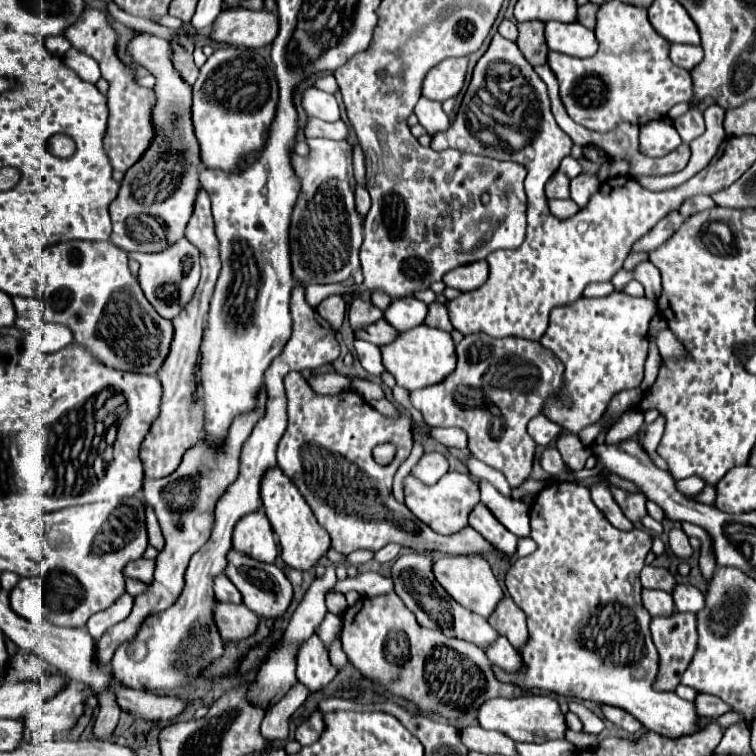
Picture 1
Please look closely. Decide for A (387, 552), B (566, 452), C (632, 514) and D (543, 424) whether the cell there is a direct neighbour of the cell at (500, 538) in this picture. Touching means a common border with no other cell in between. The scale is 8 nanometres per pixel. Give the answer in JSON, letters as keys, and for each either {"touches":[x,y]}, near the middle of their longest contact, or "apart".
{"A":"apart","B":"apart","C":"apart","D":"apart"}

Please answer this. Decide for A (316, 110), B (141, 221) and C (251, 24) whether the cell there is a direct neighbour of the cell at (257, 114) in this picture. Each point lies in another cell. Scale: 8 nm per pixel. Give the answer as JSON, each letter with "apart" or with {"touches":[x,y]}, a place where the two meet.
{"A":"apart","B":{"touches":[193,127]},"C":{"touches":[240,46]}}

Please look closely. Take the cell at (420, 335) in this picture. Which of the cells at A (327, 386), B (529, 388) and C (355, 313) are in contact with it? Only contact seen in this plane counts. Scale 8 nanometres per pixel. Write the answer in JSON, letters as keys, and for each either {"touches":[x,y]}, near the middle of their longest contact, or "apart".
{"A":"apart","B":{"touches":[445,378]},"C":"apart"}

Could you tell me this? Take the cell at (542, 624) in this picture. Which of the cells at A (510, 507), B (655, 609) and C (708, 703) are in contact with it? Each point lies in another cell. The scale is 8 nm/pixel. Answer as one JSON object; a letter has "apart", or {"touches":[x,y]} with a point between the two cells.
{"A":{"touches":[529,521]},"B":{"touches":[644,605]},"C":{"touches":[696,710]}}

